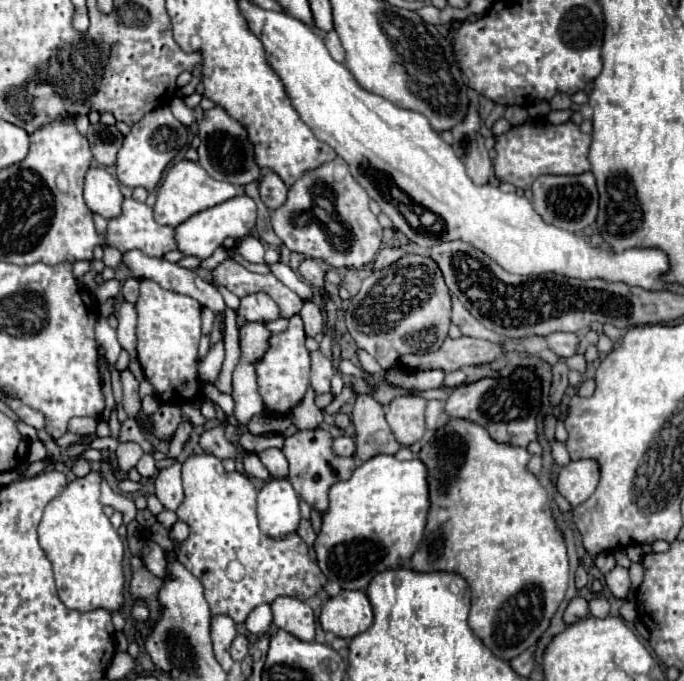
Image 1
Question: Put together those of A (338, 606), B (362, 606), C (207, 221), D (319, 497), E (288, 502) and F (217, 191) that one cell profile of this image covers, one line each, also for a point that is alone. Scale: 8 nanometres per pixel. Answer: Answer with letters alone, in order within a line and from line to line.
A B
C
D
E
F

